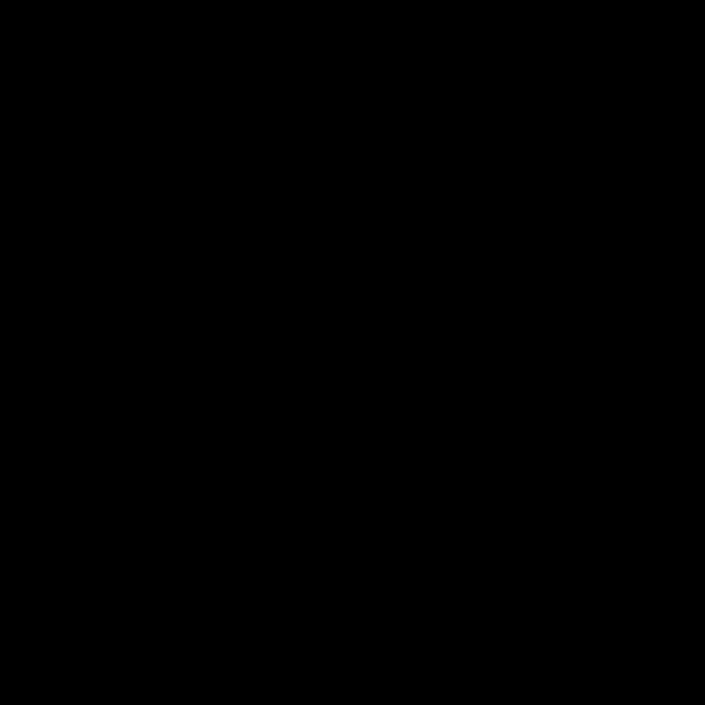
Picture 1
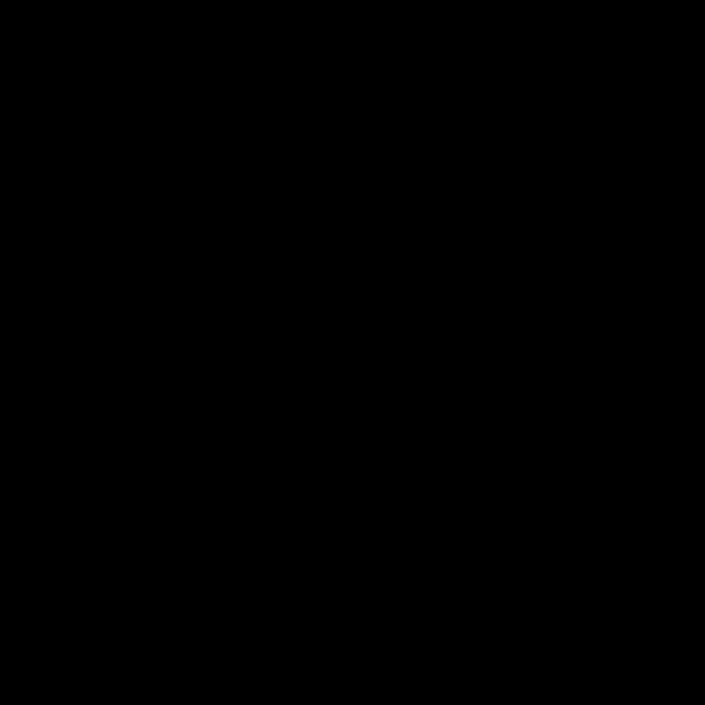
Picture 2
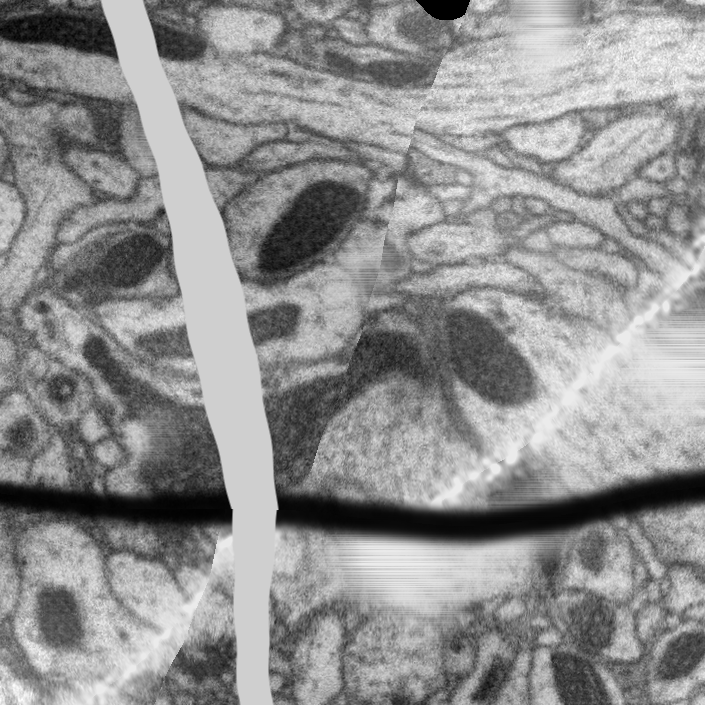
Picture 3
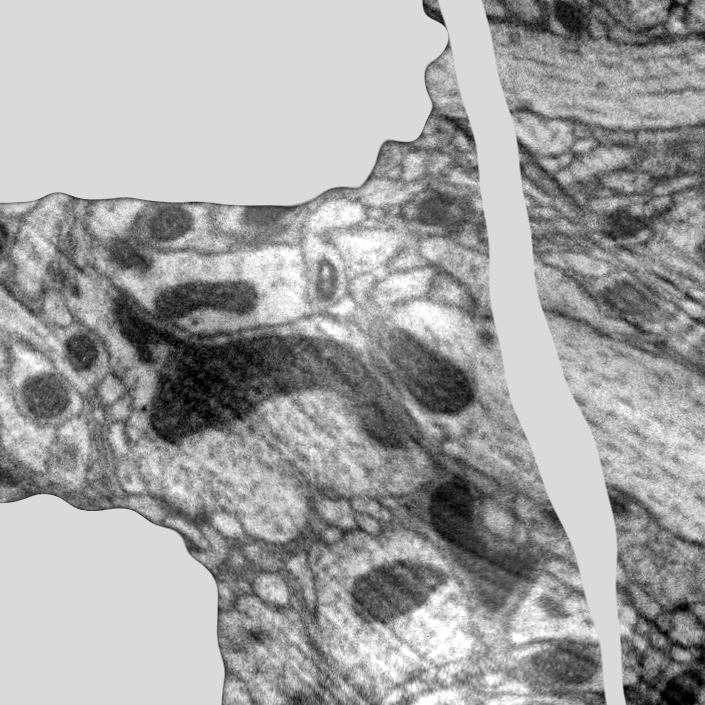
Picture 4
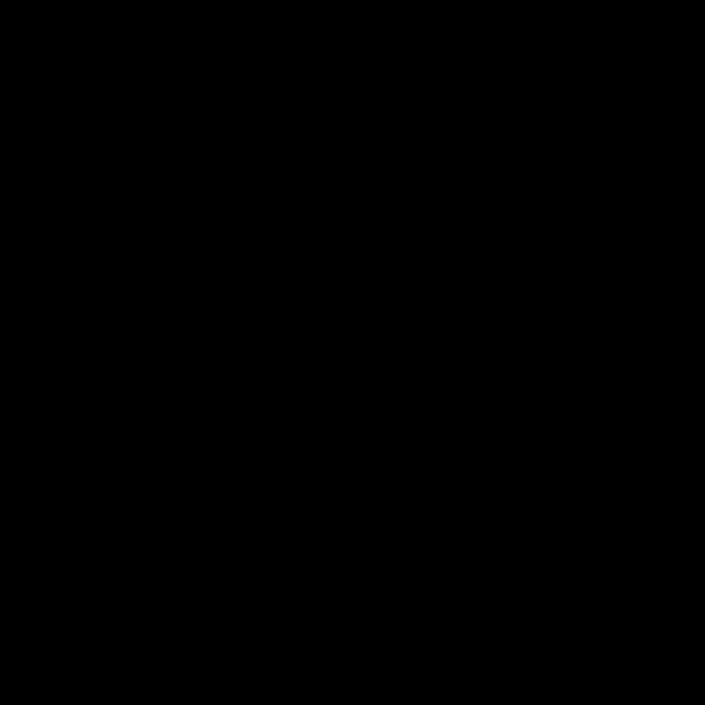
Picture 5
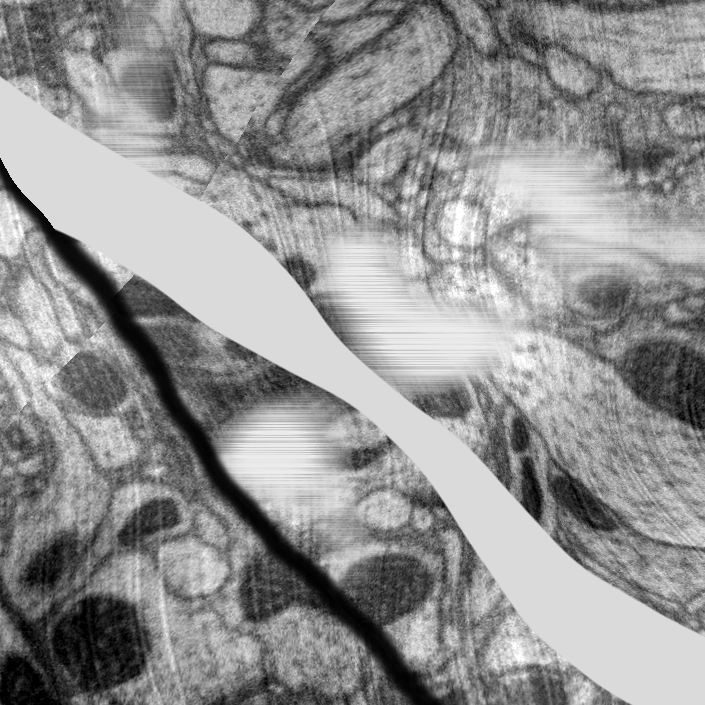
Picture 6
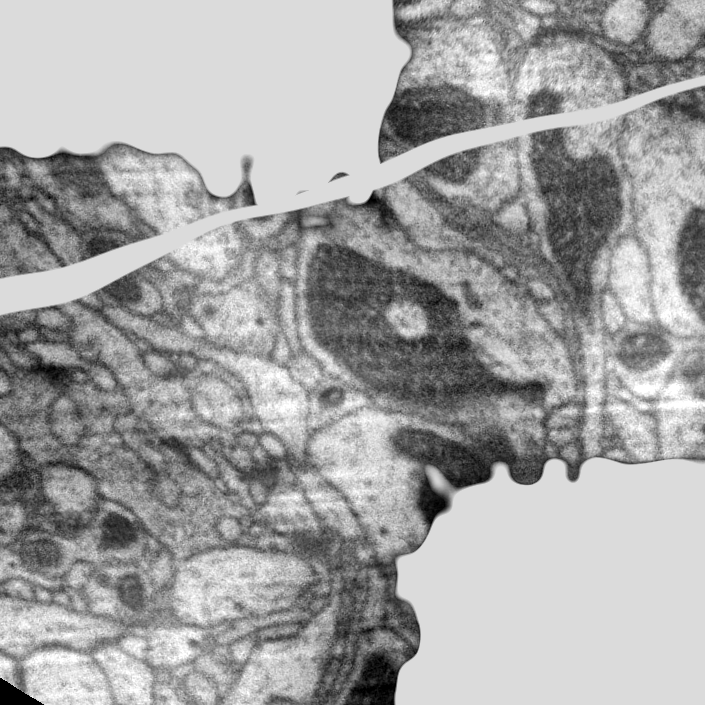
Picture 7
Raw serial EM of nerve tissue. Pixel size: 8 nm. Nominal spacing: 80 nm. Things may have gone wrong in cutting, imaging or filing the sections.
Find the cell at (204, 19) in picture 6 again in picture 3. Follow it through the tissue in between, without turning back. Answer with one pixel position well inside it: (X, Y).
(240, 30)

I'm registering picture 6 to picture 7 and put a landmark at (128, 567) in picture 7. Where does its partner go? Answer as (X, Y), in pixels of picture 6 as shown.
(499, 1)

